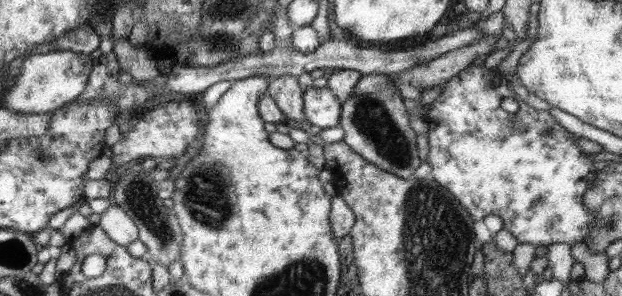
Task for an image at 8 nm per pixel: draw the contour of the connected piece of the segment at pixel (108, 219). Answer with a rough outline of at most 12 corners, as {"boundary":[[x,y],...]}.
{"boundary":[[115,203],[99,226],[127,246],[138,241],[135,222]]}

